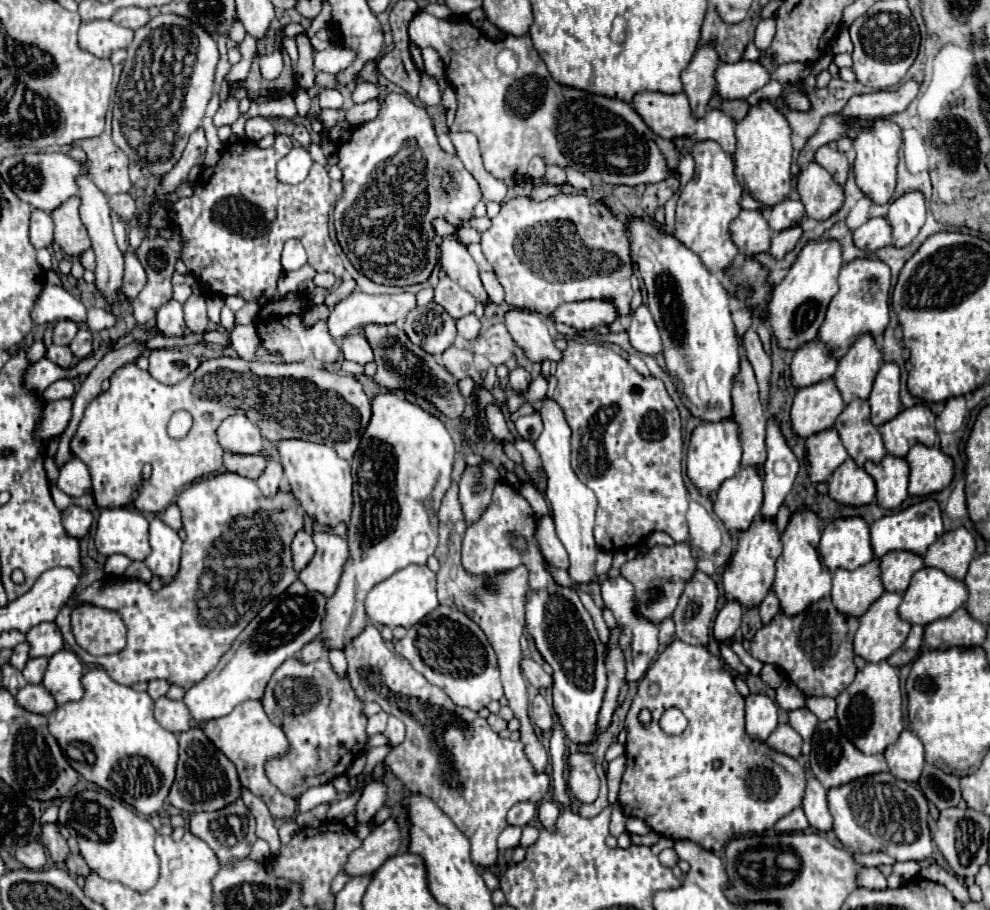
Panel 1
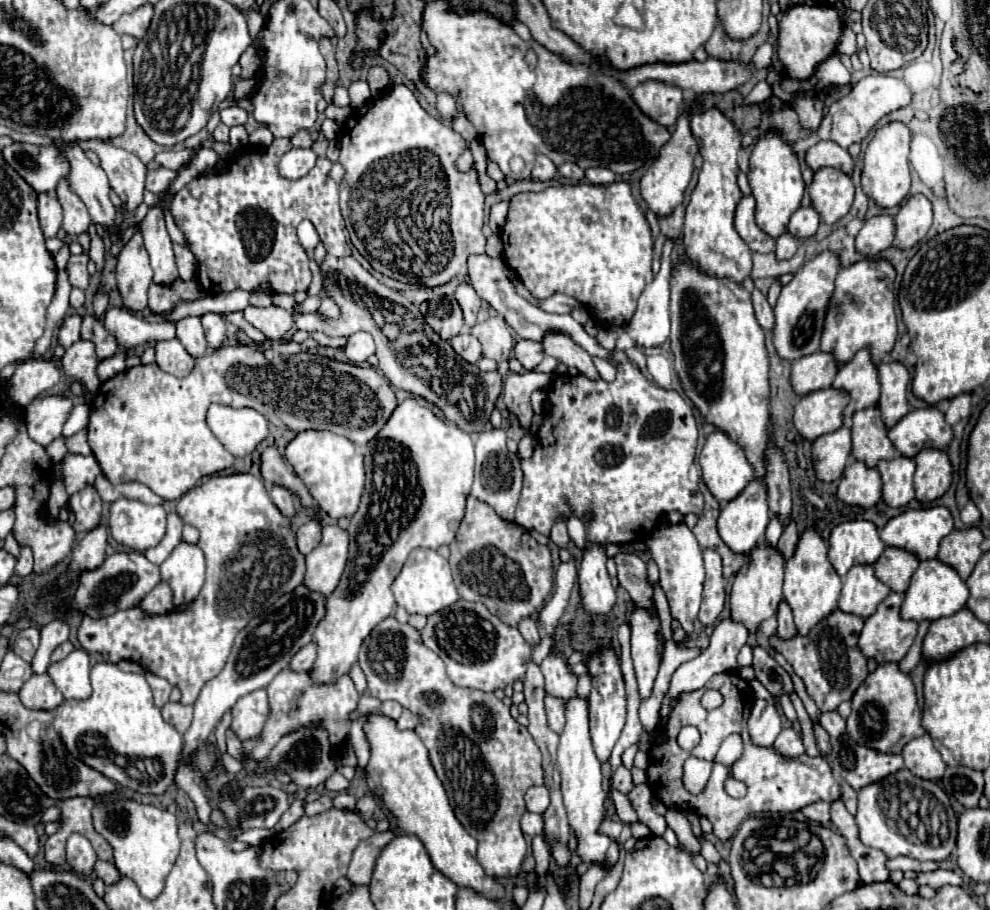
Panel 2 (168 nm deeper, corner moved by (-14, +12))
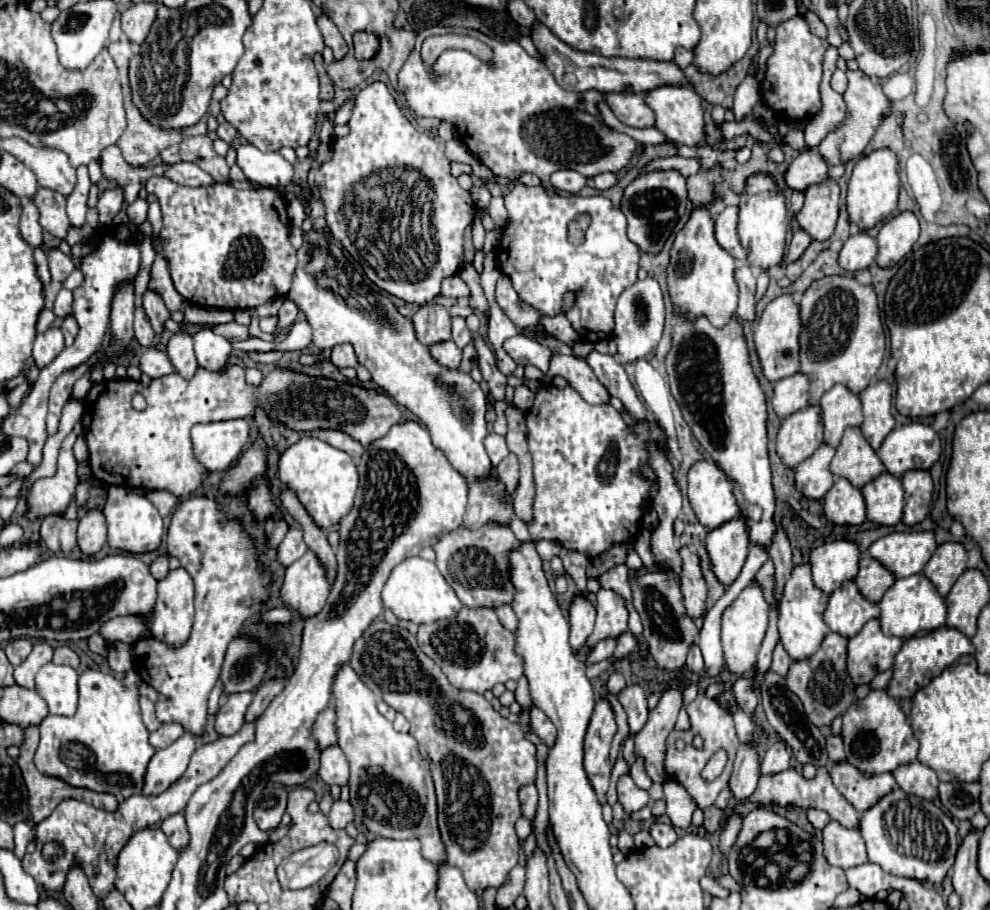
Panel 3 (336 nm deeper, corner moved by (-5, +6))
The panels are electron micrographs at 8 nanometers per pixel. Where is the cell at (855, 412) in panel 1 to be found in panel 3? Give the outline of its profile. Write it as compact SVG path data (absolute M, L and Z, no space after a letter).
M849 426L841 438L841 444L837 446L837 454L831 460L831 472L847 478L853 486L861 488L885 472L885 466L865 440L861 428Z

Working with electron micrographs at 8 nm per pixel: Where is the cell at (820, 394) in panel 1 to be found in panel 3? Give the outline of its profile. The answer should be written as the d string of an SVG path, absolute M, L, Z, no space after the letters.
M807 406L783 420L777 434L777 454L783 464L795 468L823 444L821 408Z

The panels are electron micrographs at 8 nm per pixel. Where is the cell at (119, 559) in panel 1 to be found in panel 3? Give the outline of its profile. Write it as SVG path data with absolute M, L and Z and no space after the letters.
M157 556L157 558L151 562L149 568L151 568L151 574L153 574L157 580L165 578L167 572L169 572L169 556Z

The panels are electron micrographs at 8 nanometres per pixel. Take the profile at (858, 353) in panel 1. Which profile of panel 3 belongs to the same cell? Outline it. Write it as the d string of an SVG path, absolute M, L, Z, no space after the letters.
M835 384L827 390L821 400L821 418L825 424L825 442L837 446L843 430L847 426L861 426L863 422L863 406L859 394L851 392L843 384Z

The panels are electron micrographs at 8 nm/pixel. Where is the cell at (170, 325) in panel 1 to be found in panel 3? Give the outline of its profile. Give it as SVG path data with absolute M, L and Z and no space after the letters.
M173 334L167 344L167 354L175 366L175 372L179 372L183 378L191 378L199 368L193 352L193 338L189 334Z

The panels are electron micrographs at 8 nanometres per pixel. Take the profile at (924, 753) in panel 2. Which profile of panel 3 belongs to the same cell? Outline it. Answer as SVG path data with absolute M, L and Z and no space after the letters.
M913 760L905 766L899 766L893 772L897 784L907 792L907 794L915 794L927 800L933 800L937 796L937 774L933 772L933 768L921 764L919 760Z

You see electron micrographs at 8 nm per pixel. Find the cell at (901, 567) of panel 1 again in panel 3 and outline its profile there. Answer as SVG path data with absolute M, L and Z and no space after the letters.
M863 556L859 562L859 574L855 576L855 584L859 586L861 594L871 602L881 602L883 594L893 586L895 576L887 570L879 560L871 556Z

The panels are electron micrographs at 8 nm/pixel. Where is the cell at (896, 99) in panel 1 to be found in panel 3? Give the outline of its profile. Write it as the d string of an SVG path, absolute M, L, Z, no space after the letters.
M847 70L847 78L849 78L849 88L843 94L843 100L847 104L847 118L827 134L825 140L821 140L821 144L817 146L819 154L829 162L829 164L839 164L839 162L847 162L855 156L859 156L867 142L871 140L871 136L875 134L875 130L879 128L879 124L883 122L887 110L889 110L889 100L881 88L881 84L869 76L865 76L861 70Z

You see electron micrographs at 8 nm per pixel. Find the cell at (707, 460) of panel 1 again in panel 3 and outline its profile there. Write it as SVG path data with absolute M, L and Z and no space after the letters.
M703 458L691 466L687 496L699 522L709 530L741 514L733 498L733 480L711 458Z

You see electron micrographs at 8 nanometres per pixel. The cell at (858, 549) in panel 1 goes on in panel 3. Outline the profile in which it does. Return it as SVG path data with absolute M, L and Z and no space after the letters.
M833 540L821 544L811 552L809 558L815 586L831 594L845 580L853 580L859 572L859 558L861 550L855 542Z

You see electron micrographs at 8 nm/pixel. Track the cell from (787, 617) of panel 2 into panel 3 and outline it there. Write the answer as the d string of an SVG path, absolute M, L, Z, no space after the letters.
M777 642L775 650L773 650L773 664L771 664L771 668L773 668L777 674L785 676L785 674L787 674L787 670L789 670L789 664L791 664L789 654L785 652L783 644L781 644L781 642Z

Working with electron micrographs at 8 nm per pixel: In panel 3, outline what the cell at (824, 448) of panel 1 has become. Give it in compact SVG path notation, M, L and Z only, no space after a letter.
M821 444L807 460L795 468L795 486L807 498L819 500L833 486L835 476L829 470L829 462L835 456L835 448Z

